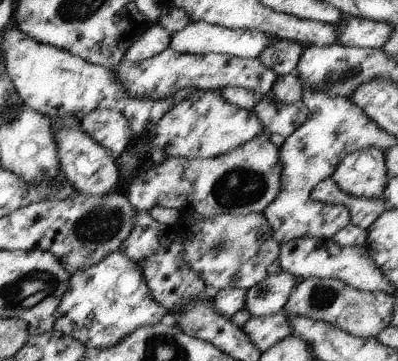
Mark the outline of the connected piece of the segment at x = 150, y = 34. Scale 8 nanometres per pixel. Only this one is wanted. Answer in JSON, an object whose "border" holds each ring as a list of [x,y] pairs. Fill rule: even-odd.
{"border":[[[158,23],[152,27],[148,26],[144,33],[126,49],[123,60],[137,63],[152,58],[168,48],[170,37],[171,35]]]}

